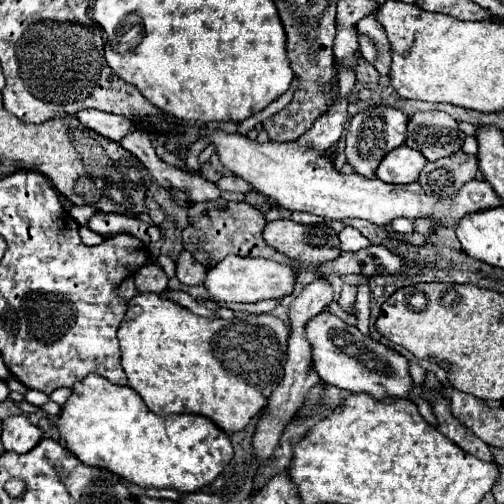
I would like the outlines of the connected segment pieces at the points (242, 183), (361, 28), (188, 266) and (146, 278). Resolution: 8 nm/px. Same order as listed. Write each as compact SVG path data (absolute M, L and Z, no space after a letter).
M234 174L224 176L224 178L218 182L218 188L220 188L220 190L228 190L228 192L242 192L242 194L254 192L254 188L252 188L246 180L242 180L242 178L234 176Z
M374 14L362 18L362 20L356 24L356 28L358 28L358 32L364 34L364 36L368 36L368 34L376 34L376 36L378 36L378 34L384 34L384 28L380 28L380 24L376 24Z
M182 252L176 262L176 278L186 286L200 286L206 280L206 268L202 264L196 264L188 252Z
M148 262L146 266L142 266L136 276L136 288L140 292L154 292L154 294L162 294L168 288L168 276L164 274L164 270L160 268L158 262Z

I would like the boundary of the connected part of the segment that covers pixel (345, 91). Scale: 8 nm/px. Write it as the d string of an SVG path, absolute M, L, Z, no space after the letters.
M336 64L336 72L338 72L336 74L338 76L338 84L340 84L340 94L336 98L336 102L338 102L340 98L344 98L344 96L348 96L352 92L354 82L356 82L356 74L350 68L342 68L340 64Z

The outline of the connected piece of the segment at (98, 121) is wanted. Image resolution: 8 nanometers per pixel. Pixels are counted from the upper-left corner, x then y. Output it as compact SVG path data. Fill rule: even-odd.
M80 110L74 116L80 120L84 128L94 130L100 136L114 140L114 142L118 142L120 138L124 138L128 132L134 130L134 124L130 120L124 120L122 116L100 112L100 110Z

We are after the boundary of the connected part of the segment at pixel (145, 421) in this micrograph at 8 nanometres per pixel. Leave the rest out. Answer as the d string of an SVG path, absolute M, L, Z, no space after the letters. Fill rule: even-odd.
M88 374L86 378L74 382L70 398L58 412L56 428L66 450L72 456L78 456L80 462L108 468L110 472L142 488L174 488L178 492L194 492L216 480L234 454L226 432L212 426L208 418L196 414L176 414L165 418L156 416L130 386L114 386L98 374Z

